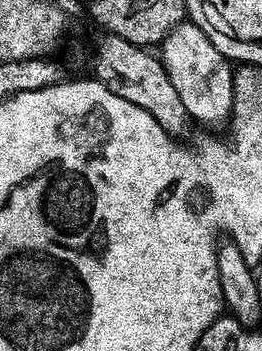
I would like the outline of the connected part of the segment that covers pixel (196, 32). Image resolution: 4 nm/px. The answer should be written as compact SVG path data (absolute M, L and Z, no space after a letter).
M183 22L166 36L160 45L160 63L165 68L184 110L188 110L191 121L202 124L225 125L234 107L234 74L231 61L212 44L208 34L200 26Z

